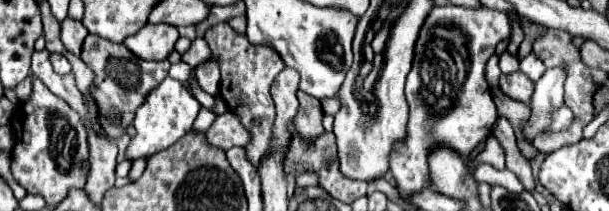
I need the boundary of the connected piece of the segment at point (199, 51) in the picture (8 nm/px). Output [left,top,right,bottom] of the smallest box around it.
[181,37,211,67]

